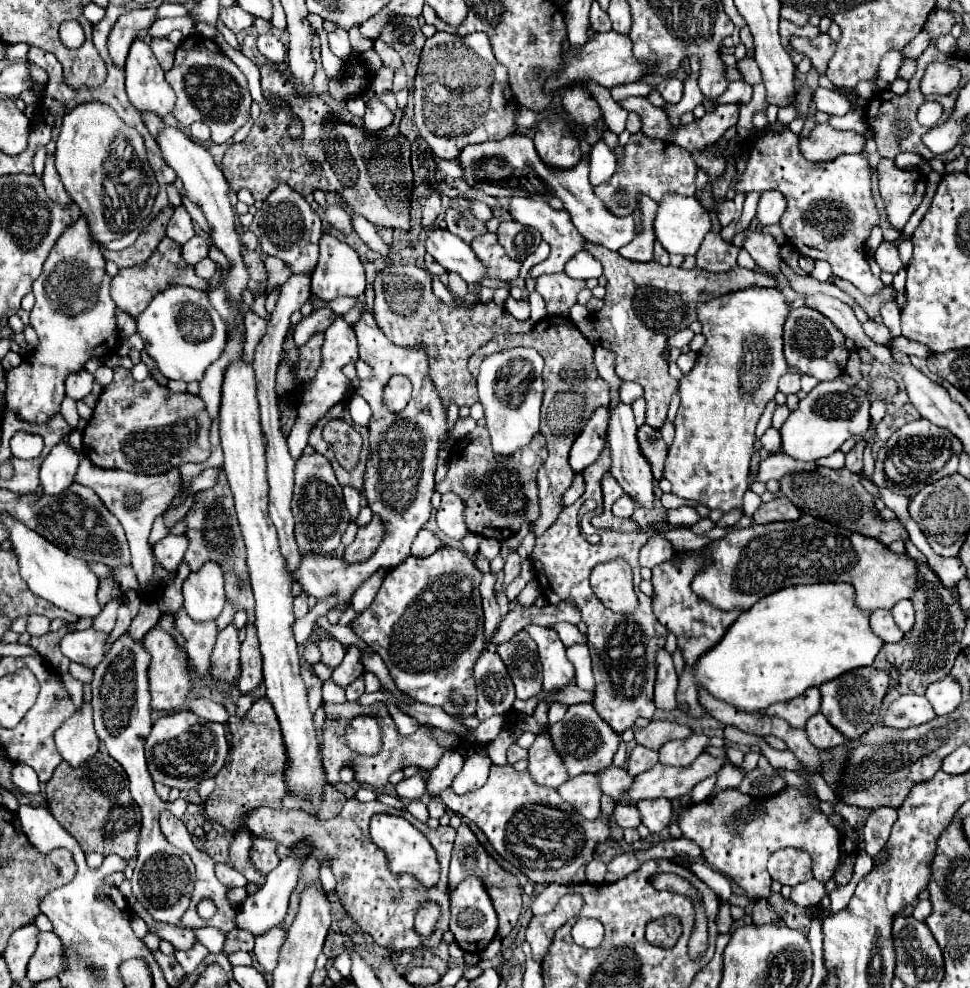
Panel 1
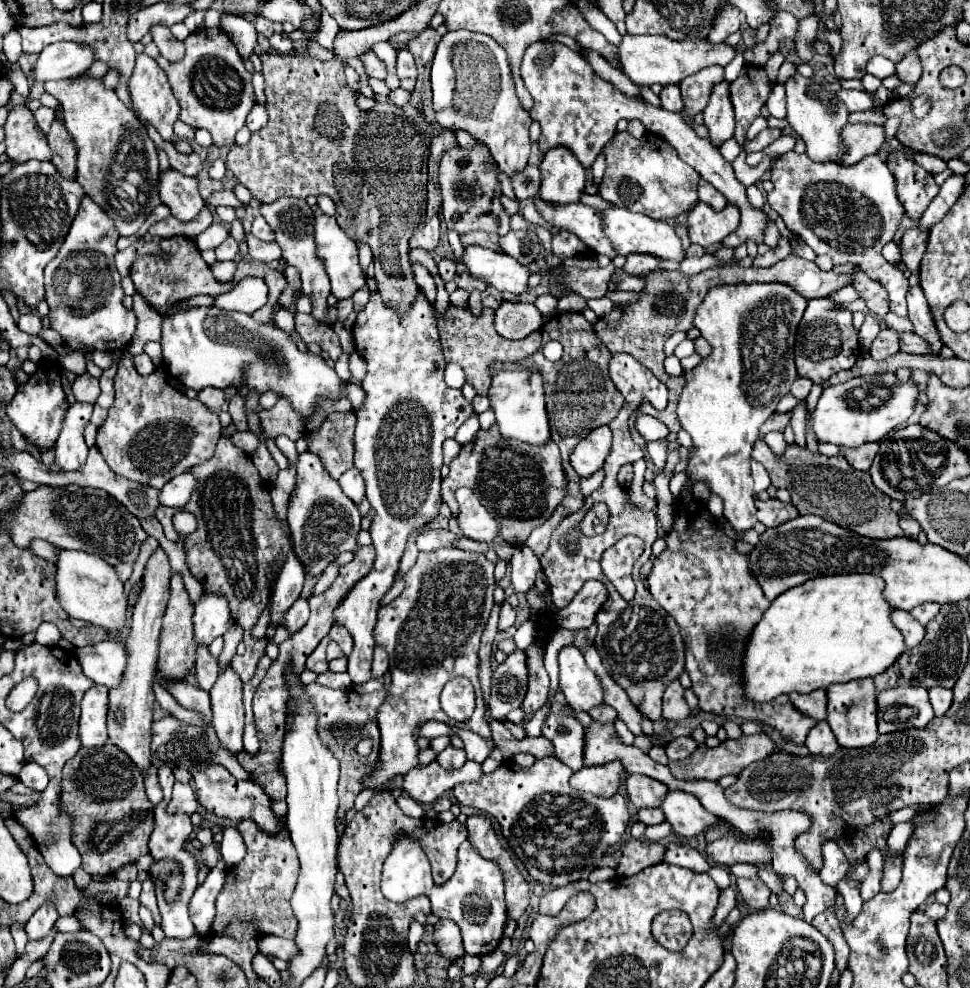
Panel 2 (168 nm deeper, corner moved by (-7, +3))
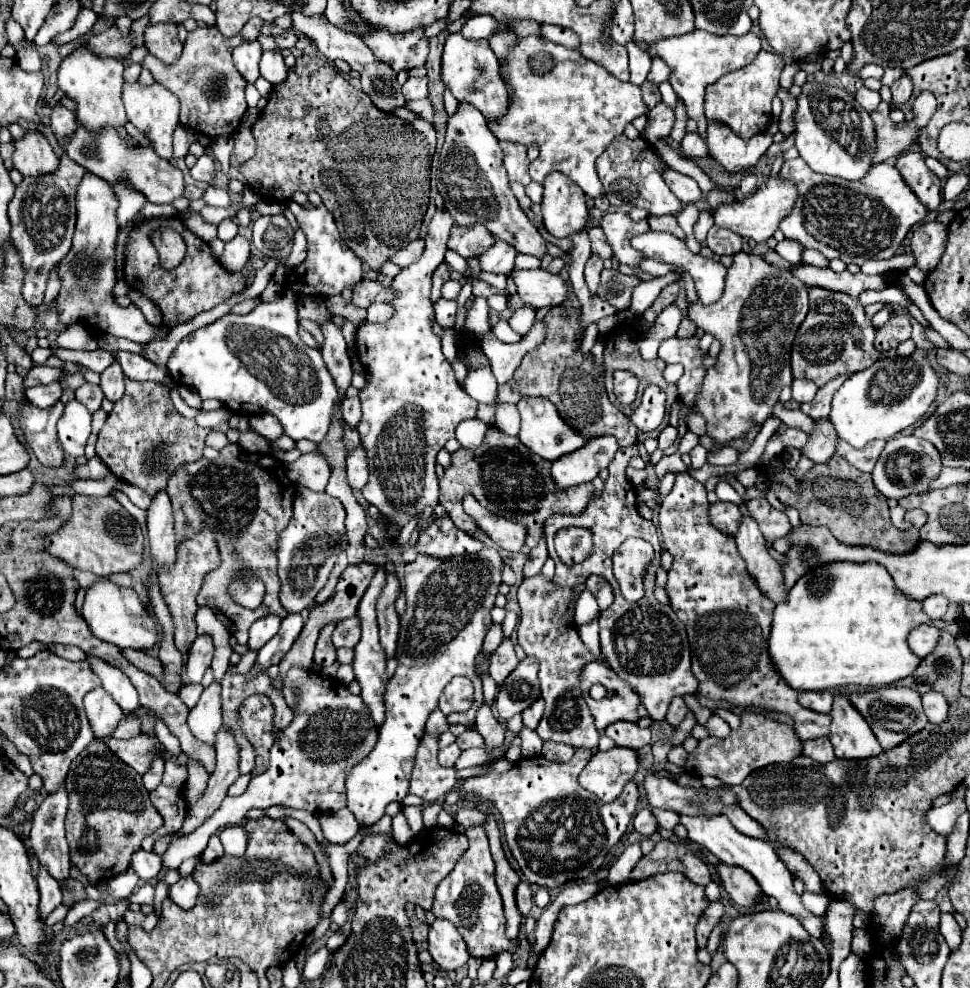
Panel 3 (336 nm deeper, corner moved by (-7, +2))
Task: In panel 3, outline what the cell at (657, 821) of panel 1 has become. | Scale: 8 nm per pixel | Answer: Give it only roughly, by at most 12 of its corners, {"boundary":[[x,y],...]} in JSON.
{"boundary":[[688,817],[690,841],[752,873],[782,911],[814,939],[822,917],[802,905],[792,873],[766,841],[738,833],[728,817]]}

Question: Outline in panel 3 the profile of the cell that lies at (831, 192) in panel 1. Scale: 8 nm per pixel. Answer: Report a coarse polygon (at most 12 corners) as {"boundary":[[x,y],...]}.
{"boundary":[[892,163],[800,191],[788,239],[844,263],[890,259],[928,209]]}

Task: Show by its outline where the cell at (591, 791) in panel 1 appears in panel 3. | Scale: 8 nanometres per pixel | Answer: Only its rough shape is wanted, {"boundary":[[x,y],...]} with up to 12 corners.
{"boundary":[[598,751],[578,781],[612,803],[638,769],[636,751]]}

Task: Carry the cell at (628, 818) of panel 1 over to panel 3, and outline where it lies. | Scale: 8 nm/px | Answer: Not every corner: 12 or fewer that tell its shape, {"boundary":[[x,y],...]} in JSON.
{"boundary":[[654,809],[658,825],[674,829],[680,815],[674,811]]}

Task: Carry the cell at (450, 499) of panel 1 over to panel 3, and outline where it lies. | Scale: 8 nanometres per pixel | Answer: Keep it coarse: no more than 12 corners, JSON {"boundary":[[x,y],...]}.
{"boundary":[[471,495],[464,511],[503,549],[520,552],[526,527],[484,509]]}

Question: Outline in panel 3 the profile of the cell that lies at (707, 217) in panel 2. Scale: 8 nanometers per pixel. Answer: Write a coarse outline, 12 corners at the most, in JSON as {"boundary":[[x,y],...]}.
{"boundary":[[780,175],[714,211],[714,225],[756,243],[774,235],[798,189]]}

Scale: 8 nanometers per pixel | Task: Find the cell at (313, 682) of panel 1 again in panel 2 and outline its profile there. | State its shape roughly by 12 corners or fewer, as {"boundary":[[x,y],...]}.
{"boundary":[[322,638],[306,660],[306,670],[314,674],[328,672],[324,654],[330,638]]}

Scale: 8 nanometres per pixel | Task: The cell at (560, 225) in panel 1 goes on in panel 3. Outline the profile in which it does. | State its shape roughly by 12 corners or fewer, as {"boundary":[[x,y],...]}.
{"boundary":[[610,211],[600,227],[614,257],[630,267],[646,259],[630,239],[650,231],[646,219]]}

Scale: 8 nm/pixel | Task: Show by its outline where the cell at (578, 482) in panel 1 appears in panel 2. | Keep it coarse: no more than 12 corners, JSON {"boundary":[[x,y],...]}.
{"boundary":[[604,472],[580,478],[580,492],[590,496],[604,480]]}

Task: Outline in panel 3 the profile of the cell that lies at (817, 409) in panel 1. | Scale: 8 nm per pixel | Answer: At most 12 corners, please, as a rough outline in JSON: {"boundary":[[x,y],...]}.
{"boundary":[[924,351],[886,355],[834,393],[840,439],[892,439],[934,403]]}

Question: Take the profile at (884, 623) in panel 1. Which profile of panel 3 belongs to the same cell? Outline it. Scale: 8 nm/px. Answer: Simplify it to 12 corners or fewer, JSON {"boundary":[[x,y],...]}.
{"boundary":[[920,625],[908,637],[910,649],[924,659],[936,649],[940,629]]}

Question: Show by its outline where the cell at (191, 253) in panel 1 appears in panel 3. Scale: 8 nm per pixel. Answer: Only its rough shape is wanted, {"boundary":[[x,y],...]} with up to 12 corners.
{"boundary":[[242,235],[226,243],[220,257],[228,271],[238,273],[252,255]]}

